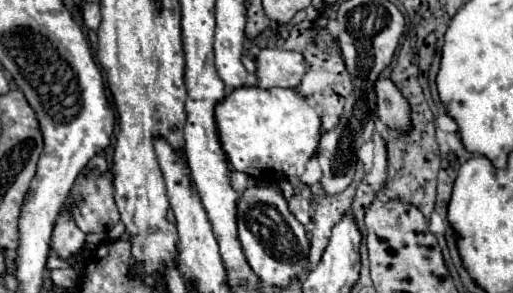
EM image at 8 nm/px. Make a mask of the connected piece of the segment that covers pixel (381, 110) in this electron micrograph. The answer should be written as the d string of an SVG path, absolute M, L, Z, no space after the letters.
M379 77L375 81L377 93L377 119L387 127L407 127L407 101L401 91L387 79Z

